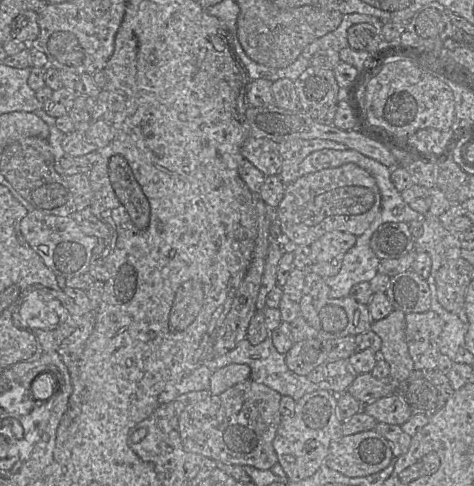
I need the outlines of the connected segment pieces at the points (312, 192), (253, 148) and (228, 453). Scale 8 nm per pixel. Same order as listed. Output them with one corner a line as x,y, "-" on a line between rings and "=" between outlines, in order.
339,166
331,169
297,175
283,186
283,194
272,210
278,237
294,246
310,246
328,232
348,232
363,235
381,211
381,196
374,177
361,166
=
248,137
242,144
242,157
262,176
275,175
279,167
277,143
263,138
=
252,380
244,381
225,393
211,394
189,404
178,416
179,436
187,449
214,459
219,464
235,463
244,467
270,470
276,463
274,436
279,426
280,395

